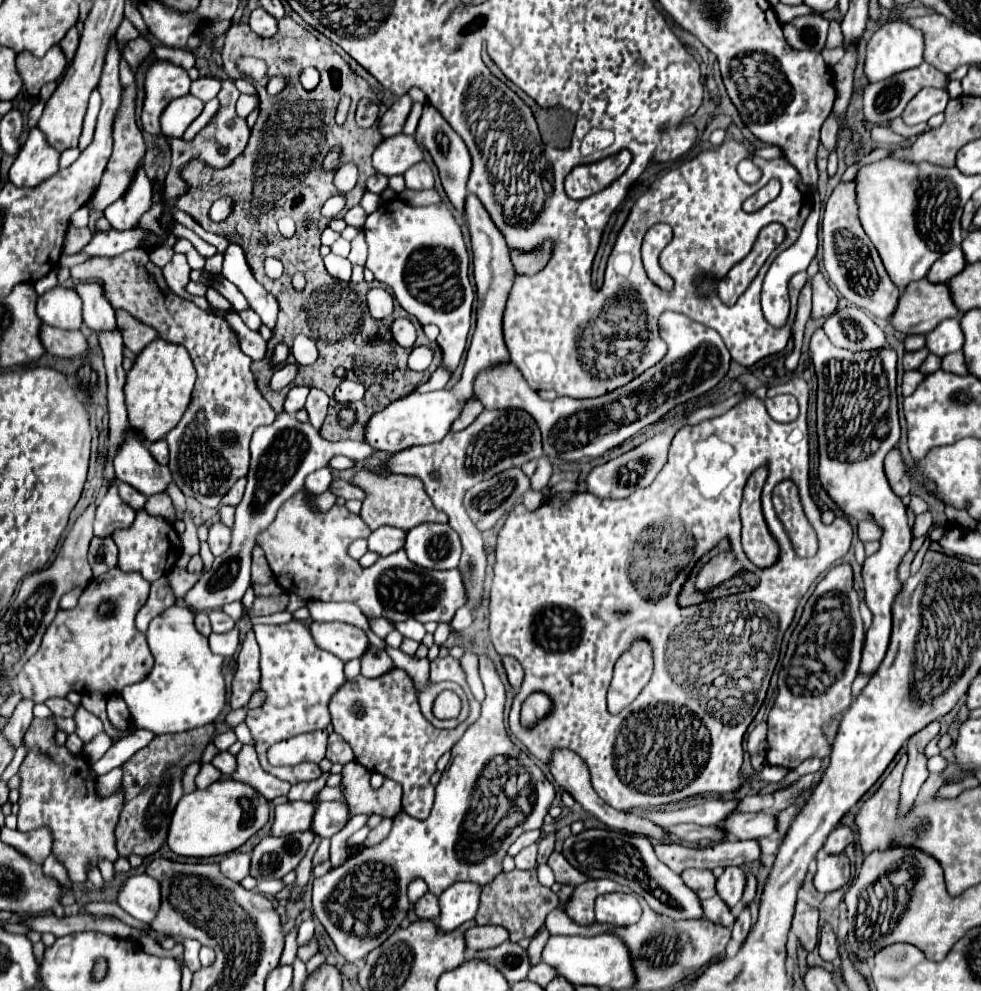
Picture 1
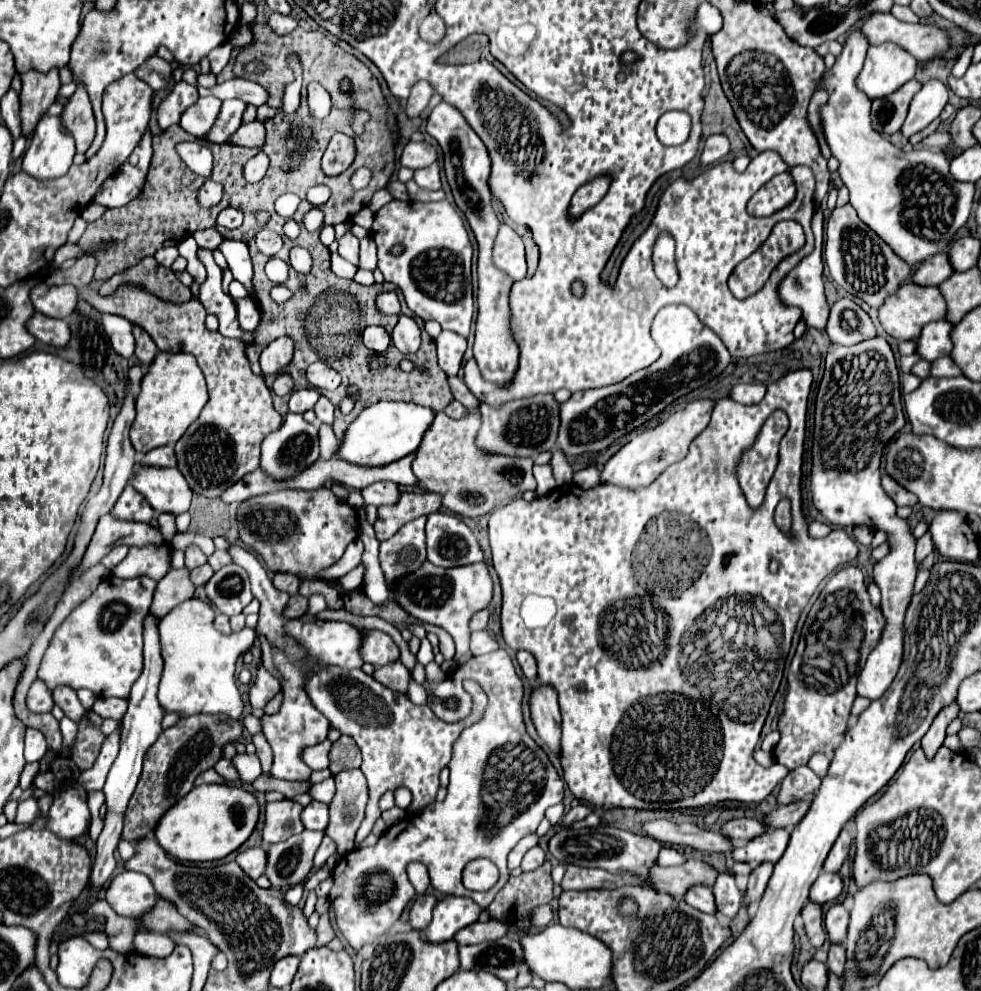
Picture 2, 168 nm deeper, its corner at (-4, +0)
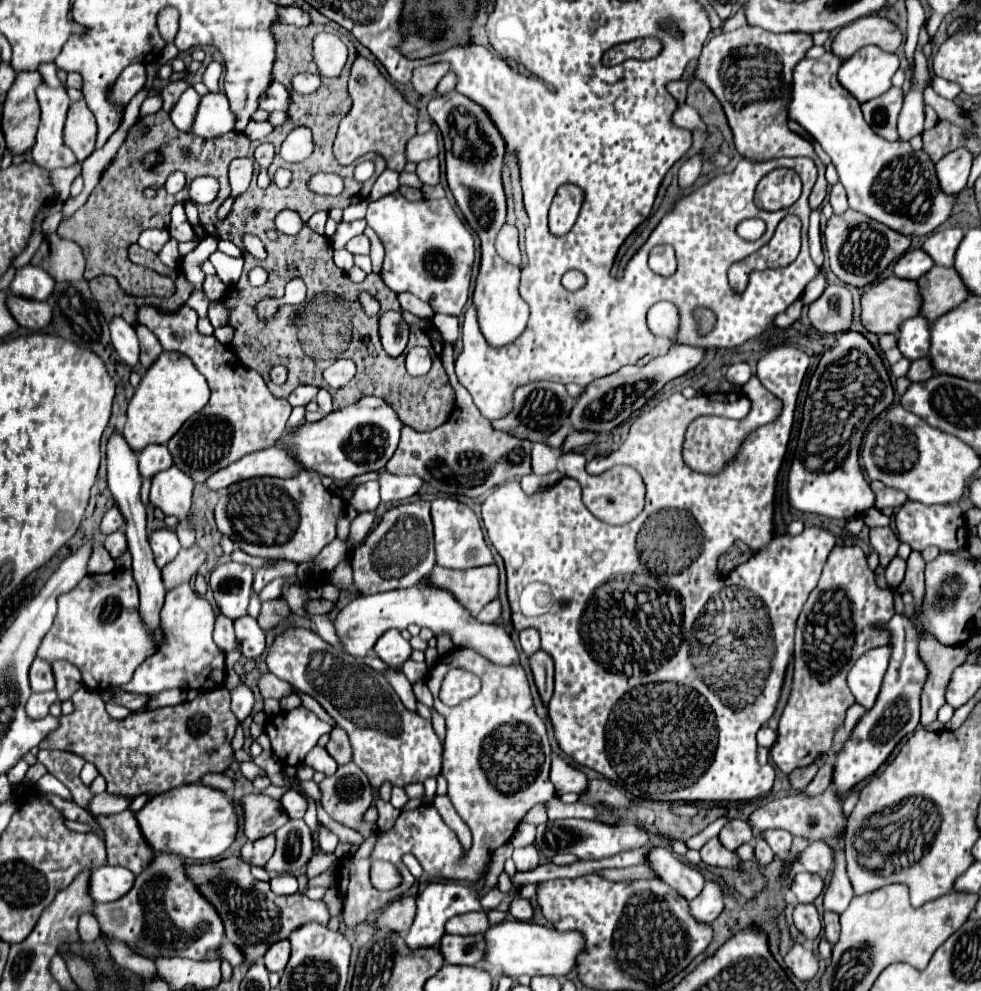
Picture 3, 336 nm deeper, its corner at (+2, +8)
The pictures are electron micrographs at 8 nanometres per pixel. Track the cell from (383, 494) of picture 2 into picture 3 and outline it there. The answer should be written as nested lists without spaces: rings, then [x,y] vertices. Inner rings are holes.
[[[381,472],[379,486],[383,502],[397,502],[419,494],[419,490],[425,486],[425,480],[421,476],[393,476],[389,472]]]

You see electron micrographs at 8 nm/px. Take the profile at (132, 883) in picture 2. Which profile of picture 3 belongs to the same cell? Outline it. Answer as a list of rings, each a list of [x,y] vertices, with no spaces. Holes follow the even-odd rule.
[[[101,866],[89,880],[89,896],[95,902],[113,902],[125,896],[133,886],[133,872],[123,866]]]

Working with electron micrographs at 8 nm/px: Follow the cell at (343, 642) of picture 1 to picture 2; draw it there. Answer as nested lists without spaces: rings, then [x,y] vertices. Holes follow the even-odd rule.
[[[363,628],[363,636],[361,636],[361,644],[359,644],[359,656],[363,658],[363,662],[369,662],[373,666],[383,666],[387,662],[397,660],[399,650],[397,650],[395,642],[385,632]]]

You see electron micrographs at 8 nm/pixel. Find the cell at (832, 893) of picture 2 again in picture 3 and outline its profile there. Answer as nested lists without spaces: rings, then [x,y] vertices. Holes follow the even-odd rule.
[[[801,872],[791,880],[791,892],[797,896],[799,902],[807,904],[813,902],[823,890],[823,880],[817,874],[809,874],[809,872]]]

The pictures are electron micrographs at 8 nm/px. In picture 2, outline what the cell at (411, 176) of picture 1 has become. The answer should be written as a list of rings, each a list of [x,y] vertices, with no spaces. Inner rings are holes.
[[[431,164],[427,168],[419,168],[415,170],[413,180],[417,182],[417,186],[427,188],[427,190],[439,190],[441,188],[441,180],[439,180],[439,166]]]

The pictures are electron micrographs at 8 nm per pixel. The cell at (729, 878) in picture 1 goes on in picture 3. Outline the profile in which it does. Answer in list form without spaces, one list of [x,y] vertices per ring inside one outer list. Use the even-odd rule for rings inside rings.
[[[707,882],[701,894],[689,902],[689,912],[697,922],[711,924],[723,910],[723,892],[717,882]]]

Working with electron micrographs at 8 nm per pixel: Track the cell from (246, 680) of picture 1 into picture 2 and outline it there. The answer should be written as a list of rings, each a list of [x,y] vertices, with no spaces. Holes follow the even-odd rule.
[[[263,658],[257,660],[257,674],[251,682],[251,688],[249,688],[249,702],[253,708],[263,708],[279,690],[279,680],[271,676],[271,672],[263,666]]]

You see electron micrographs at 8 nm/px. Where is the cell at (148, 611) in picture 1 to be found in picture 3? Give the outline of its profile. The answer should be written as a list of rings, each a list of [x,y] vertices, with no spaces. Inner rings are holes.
[[[197,544],[191,548],[181,548],[177,558],[161,570],[165,588],[169,590],[181,582],[189,582],[197,574],[197,570],[205,562],[205,558],[207,558],[207,552]]]

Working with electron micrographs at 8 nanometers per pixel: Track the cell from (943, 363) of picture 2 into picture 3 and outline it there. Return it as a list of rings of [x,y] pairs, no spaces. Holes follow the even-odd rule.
[[[919,358],[919,360],[913,360],[913,362],[911,362],[909,372],[907,372],[907,378],[909,378],[911,382],[925,382],[925,380],[929,380],[933,374],[935,374],[935,372],[933,372],[929,360],[927,360],[927,358]]]

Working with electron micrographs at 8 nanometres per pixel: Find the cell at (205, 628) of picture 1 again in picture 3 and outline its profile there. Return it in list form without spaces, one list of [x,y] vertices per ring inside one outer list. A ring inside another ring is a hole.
[[[223,614],[217,616],[215,620],[215,632],[213,632],[215,644],[223,650],[223,652],[231,652],[237,648],[237,638],[235,638],[235,630],[233,630],[233,622],[229,618],[225,618]]]

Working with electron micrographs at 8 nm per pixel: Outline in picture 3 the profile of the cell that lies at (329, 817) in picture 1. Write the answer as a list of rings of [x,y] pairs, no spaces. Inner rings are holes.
[[[287,790],[279,802],[281,802],[281,808],[287,812],[289,818],[303,818],[305,816],[307,800],[301,794],[297,794],[295,790]]]

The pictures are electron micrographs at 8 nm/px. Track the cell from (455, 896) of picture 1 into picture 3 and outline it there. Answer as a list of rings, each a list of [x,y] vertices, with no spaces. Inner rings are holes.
[[[435,882],[429,884],[423,894],[417,896],[417,914],[415,914],[415,922],[409,928],[409,932],[405,934],[405,944],[411,950],[417,948],[435,948],[437,942],[441,940],[441,936],[445,934],[445,922],[457,914],[465,914],[465,912],[473,912],[473,910],[483,910],[479,900],[477,900],[477,890],[475,884],[467,886],[467,884],[459,884],[459,882]]]

